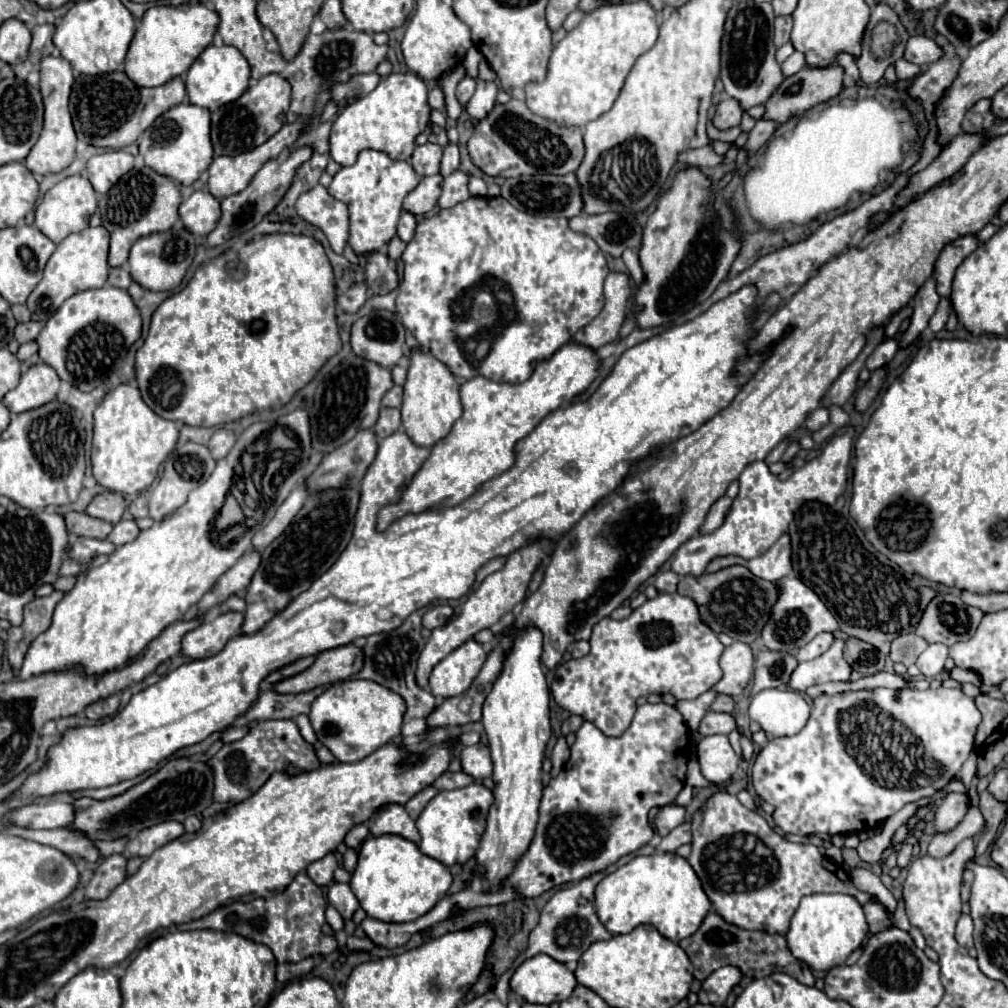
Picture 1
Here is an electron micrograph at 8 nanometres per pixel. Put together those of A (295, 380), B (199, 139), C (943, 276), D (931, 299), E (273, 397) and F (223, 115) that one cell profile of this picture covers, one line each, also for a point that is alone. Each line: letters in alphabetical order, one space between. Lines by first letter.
A E
B
C
D
F

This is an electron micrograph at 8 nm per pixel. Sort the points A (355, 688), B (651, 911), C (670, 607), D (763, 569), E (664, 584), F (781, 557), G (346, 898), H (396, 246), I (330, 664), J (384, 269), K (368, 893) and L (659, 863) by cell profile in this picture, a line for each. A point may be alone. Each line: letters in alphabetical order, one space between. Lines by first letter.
A
B L
C
D F
E
G
H
I
J
K

